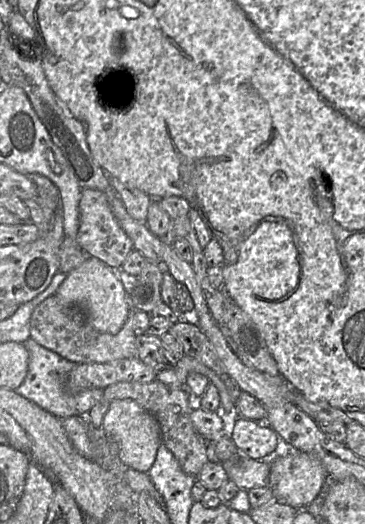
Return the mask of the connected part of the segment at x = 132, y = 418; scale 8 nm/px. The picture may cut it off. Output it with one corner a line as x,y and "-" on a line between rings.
115,399
110,402
102,420
102,430
118,447
122,464
138,472
148,472
152,467
158,448
162,444
160,425
157,419
132,399

